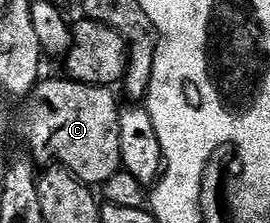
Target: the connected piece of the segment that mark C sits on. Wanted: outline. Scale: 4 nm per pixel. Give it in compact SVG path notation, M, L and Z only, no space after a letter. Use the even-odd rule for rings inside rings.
M67 77L52 78L37 82L36 87L28 95L24 106L24 134L28 137L31 157L37 163L56 163L69 170L81 182L96 188L110 176L114 176L122 167L120 149L118 148L118 120L120 119L121 103L116 103L113 91L106 86L87 86L74 82Z

